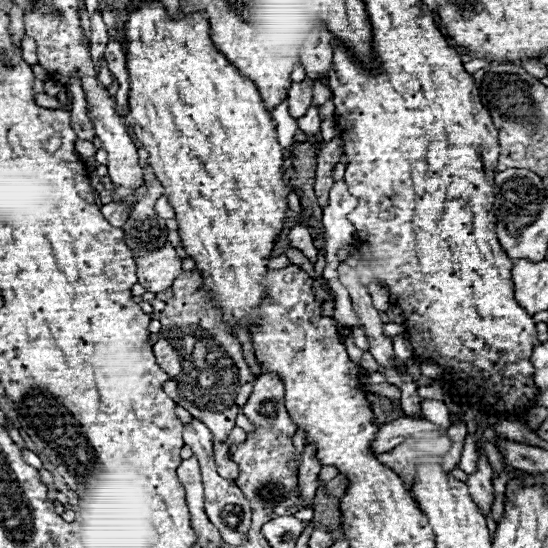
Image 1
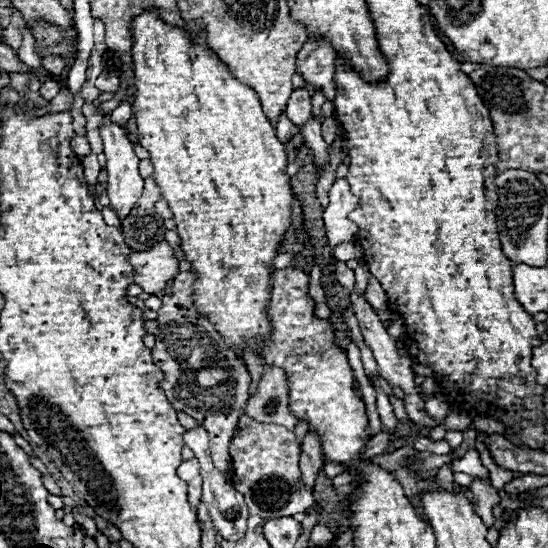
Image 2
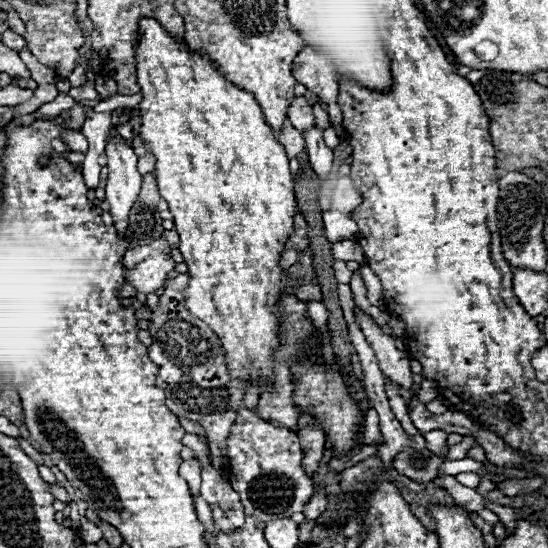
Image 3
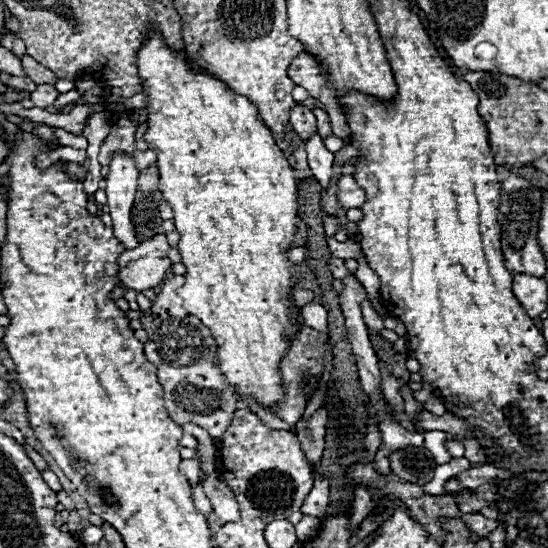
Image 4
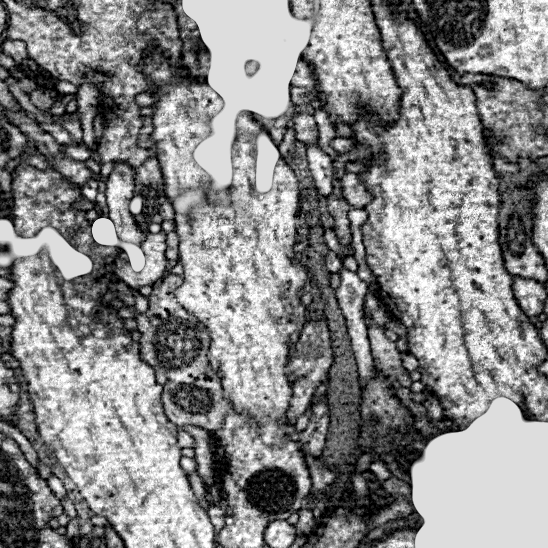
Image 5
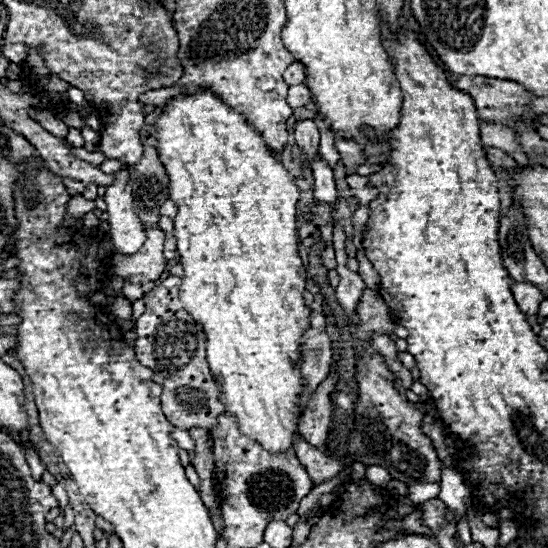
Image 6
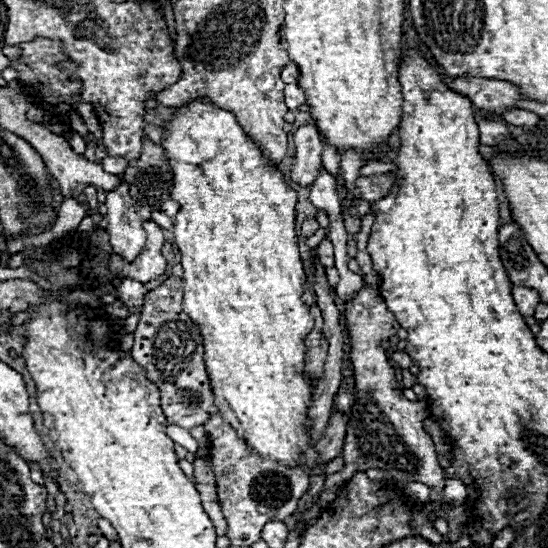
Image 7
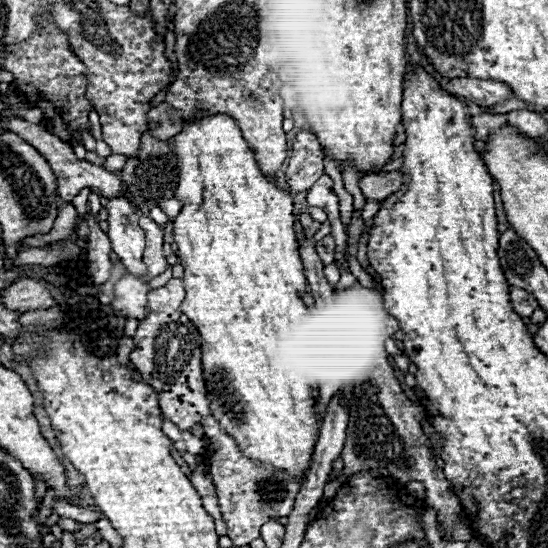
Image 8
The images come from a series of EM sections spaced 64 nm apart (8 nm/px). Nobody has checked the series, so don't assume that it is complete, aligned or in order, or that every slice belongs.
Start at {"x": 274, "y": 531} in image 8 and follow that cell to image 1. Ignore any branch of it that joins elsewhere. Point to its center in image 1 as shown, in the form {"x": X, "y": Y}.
{"x": 282, "y": 533}

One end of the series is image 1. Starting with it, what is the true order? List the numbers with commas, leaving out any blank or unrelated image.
1, 2, 3, 4, 5, 6, 7, 8

